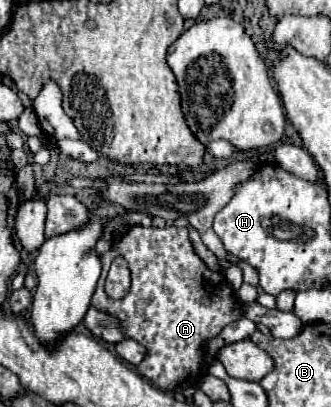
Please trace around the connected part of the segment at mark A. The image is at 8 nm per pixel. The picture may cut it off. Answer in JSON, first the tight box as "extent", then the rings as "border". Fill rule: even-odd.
{"extent":[91,225,245,391],"border":[[[133,225],[115,241],[101,263],[103,273],[91,305],[119,319],[123,333],[147,349],[145,359],[137,365],[139,375],[163,391],[173,391],[181,383],[199,383],[207,371],[207,341],[217,337],[225,325],[241,319],[245,311],[233,287],[229,293],[225,275],[211,271],[197,257],[187,227],[155,229]],[[117,255],[124,257],[131,269],[131,291],[119,301],[109,299],[103,291],[109,265]]]}

